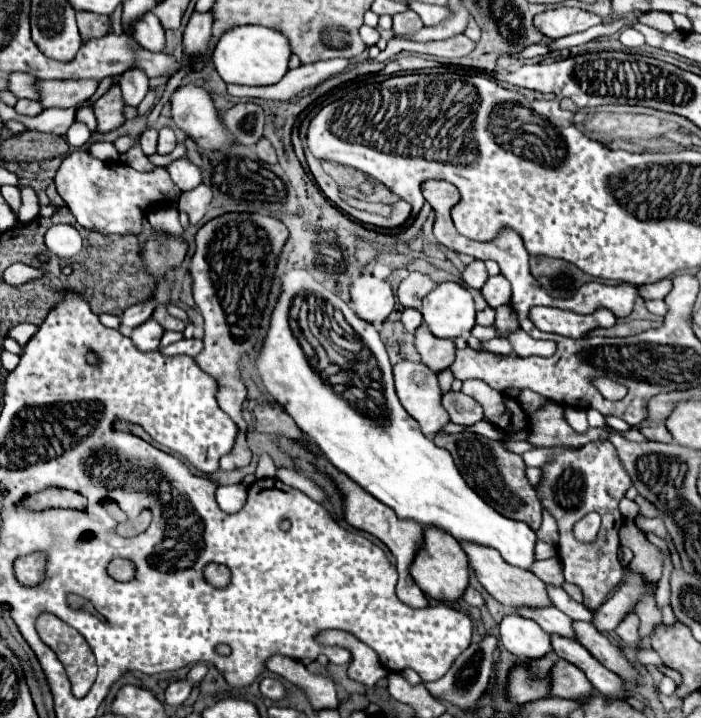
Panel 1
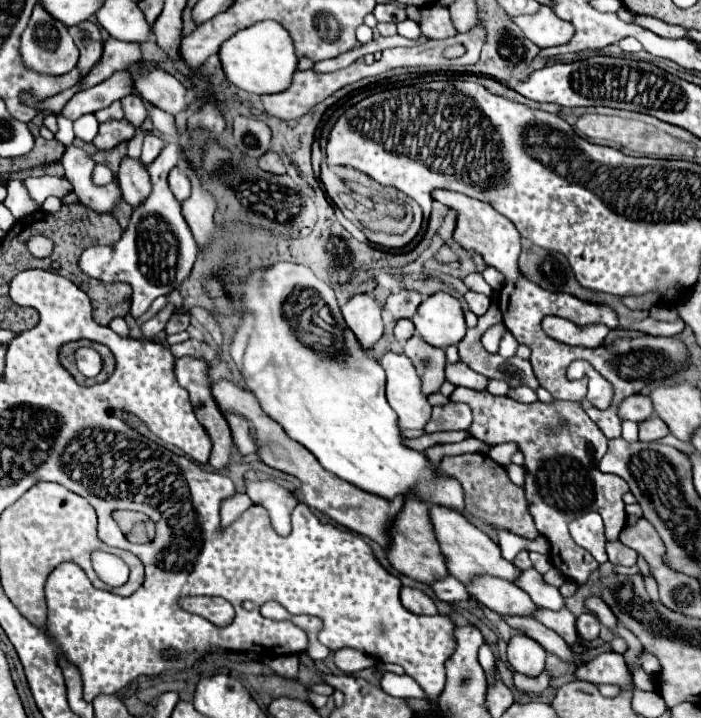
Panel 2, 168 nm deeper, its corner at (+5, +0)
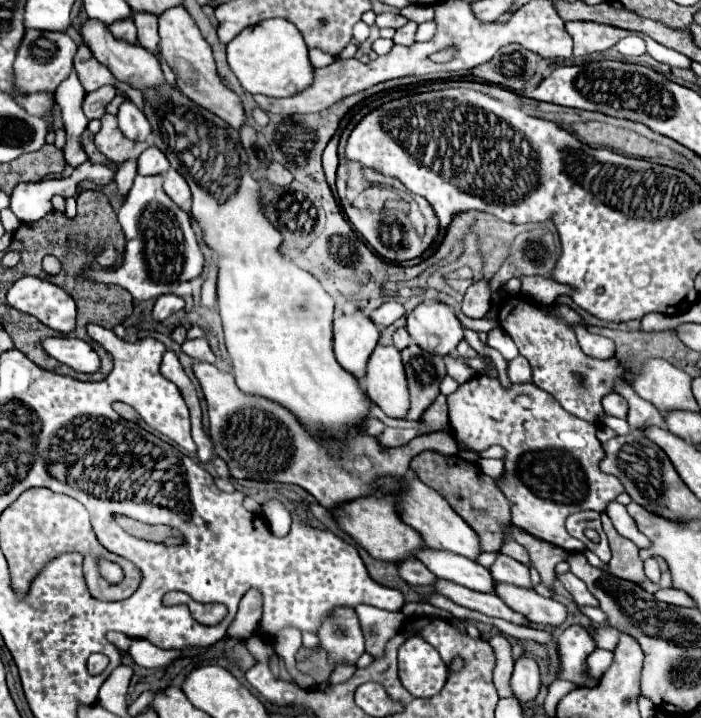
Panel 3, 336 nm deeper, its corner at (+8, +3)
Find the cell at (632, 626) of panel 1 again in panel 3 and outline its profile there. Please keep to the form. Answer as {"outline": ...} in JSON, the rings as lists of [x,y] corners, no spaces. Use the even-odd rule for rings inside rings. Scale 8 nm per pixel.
{"outline":[[[566,572],[566,574],[562,574],[562,576],[556,576],[562,584],[564,584],[564,588],[572,594],[572,598],[574,598],[574,602],[578,604],[578,606],[592,606],[592,608],[598,608],[600,604],[598,604],[598,600],[590,594],[590,590],[586,588],[586,584],[580,580],[580,578],[576,578],[572,572]]]}

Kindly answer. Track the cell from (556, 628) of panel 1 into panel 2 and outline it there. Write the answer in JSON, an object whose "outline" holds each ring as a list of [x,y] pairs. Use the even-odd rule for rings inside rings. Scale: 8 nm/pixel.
{"outline":[[[475,575],[465,589],[471,599],[499,615],[531,615],[531,611],[537,609],[537,605],[529,601],[527,593],[521,593],[517,585],[499,577]]]}

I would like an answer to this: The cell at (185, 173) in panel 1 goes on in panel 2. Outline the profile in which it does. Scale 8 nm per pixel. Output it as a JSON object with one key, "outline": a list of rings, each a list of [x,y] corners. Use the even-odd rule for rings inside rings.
{"outline":[[[177,167],[171,169],[171,173],[169,173],[169,187],[171,187],[171,191],[173,191],[177,201],[185,201],[191,195],[191,181],[189,181],[189,177]]]}

